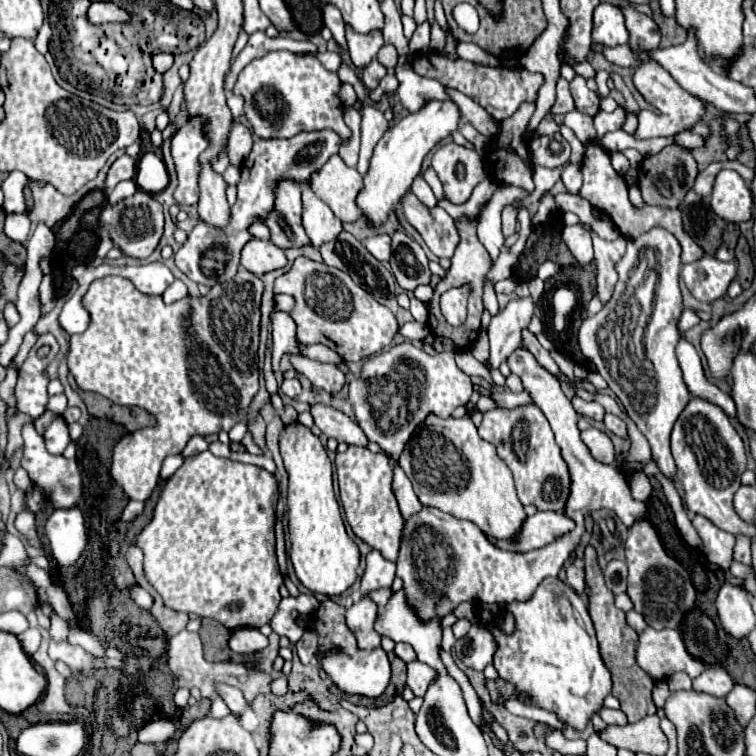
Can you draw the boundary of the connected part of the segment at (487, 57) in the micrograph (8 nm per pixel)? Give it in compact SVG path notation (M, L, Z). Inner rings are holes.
M458 42L456 44L456 54L464 60L470 60L470 62L484 62L486 66L496 66L498 64L496 56L492 56L486 50L482 50L480 46L468 44L468 42Z

